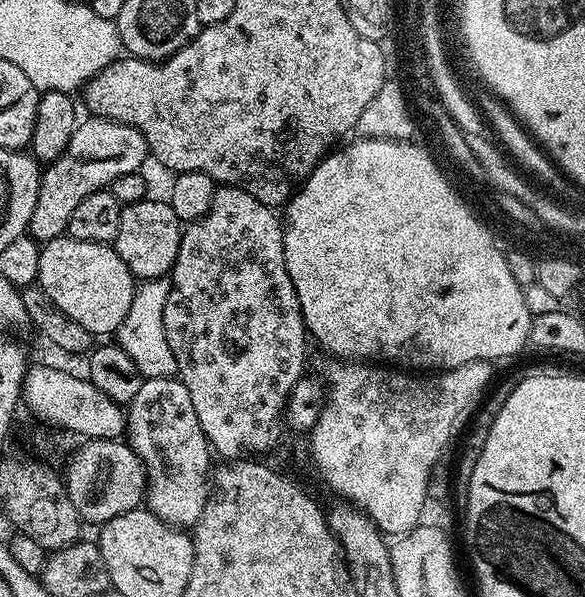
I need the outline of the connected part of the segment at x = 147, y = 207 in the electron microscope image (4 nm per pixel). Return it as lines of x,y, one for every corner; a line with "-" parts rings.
144,199
122,206
113,244
117,255
125,259
125,267
129,267
135,278
139,281
152,281
158,277
167,277
175,266
183,231
184,226
166,200

